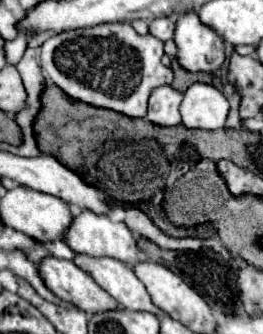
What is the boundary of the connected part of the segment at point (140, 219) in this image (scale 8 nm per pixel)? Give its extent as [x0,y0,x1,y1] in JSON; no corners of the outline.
[125,206,203,250]

